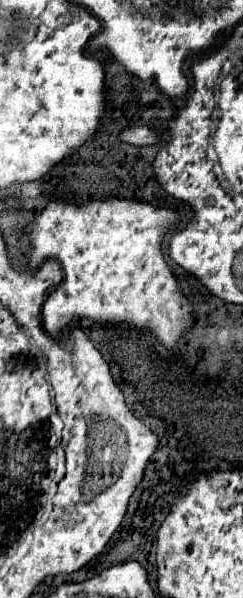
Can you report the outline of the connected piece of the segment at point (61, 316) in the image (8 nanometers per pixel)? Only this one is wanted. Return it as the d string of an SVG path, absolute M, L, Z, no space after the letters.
M128 199L90 201L82 207L50 203L26 229L26 237L32 245L28 255L30 265L38 267L42 261L56 257L64 269L62 283L54 289L44 305L42 315L46 331L54 337L60 337L62 331L66 331L70 323L76 321L76 317L90 317L100 323L130 323L138 329L148 329L164 345L176 345L182 333L192 325L190 303L170 273L160 247L164 233L176 223L176 219L178 215L172 209L156 209L148 203Z

